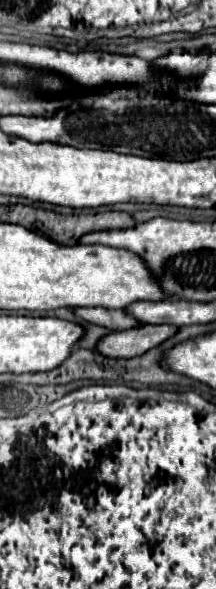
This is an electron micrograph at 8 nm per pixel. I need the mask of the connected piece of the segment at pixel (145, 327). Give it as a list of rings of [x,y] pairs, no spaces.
[[[140,324],[132,330],[116,330],[98,340],[96,352],[110,358],[134,358],[158,346],[176,332],[176,326]]]

